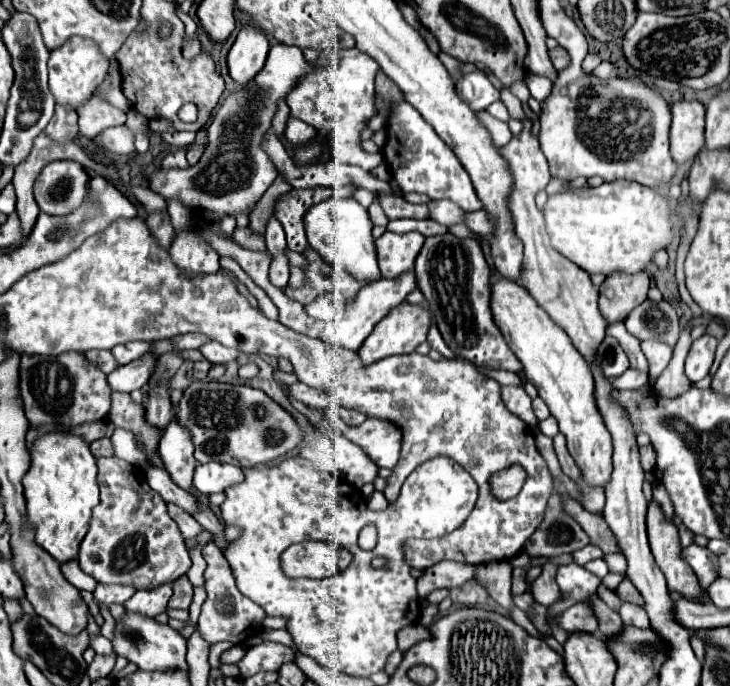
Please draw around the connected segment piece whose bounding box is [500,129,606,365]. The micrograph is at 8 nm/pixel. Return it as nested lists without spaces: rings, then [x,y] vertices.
[[[524,129],[522,135],[512,137],[512,141],[506,147],[500,147],[500,153],[508,163],[510,175],[514,177],[508,205],[510,205],[510,217],[514,217],[514,233],[518,233],[518,239],[524,245],[520,283],[528,289],[528,293],[536,299],[536,303],[544,307],[544,311],[548,311],[552,321],[556,321],[568,333],[574,347],[582,353],[582,357],[590,365],[590,361],[594,361],[594,349],[598,349],[598,341],[606,337],[606,323],[604,317],[600,315],[598,289],[592,285],[590,275],[572,261],[568,261],[550,245],[544,217],[534,203],[536,193],[542,191],[550,181],[548,161],[540,151],[538,139],[530,135],[530,129]]]

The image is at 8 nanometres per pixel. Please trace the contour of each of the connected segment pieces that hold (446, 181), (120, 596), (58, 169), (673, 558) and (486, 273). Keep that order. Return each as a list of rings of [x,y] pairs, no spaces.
[[[400,103],[394,107],[386,129],[388,139],[382,149],[382,155],[384,161],[392,167],[392,173],[404,193],[418,191],[430,195],[430,199],[450,199],[458,203],[464,211],[482,209],[482,201],[478,199],[474,185],[454,151],[438,137],[432,125],[426,123],[410,103]]]
[[[98,583],[96,591],[94,591],[94,599],[104,603],[104,605],[112,605],[112,603],[124,603],[130,595],[134,595],[134,587],[126,587],[126,585],[102,585]]]
[[[50,161],[34,181],[38,207],[48,215],[66,215],[86,197],[88,175],[76,161]]]
[[[652,499],[648,503],[646,513],[646,529],[648,529],[648,541],[652,555],[656,559],[656,565],[666,575],[668,587],[672,591],[680,591],[688,599],[694,599],[700,595],[700,585],[686,561],[682,561],[682,547],[678,529],[672,519],[666,517],[662,507]]]
[[[452,233],[428,237],[416,257],[416,277],[434,321],[456,357],[472,361],[484,369],[522,371],[522,363],[514,353],[510,353],[510,347],[492,321],[490,267],[474,239],[458,239]]]

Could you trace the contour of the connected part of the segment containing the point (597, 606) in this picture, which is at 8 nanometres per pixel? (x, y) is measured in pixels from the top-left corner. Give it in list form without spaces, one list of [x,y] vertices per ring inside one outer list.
[[[592,595],[590,599],[590,605],[600,621],[600,633],[602,637],[614,637],[614,633],[620,633],[622,631],[622,619],[618,617],[618,613],[614,613],[604,601],[600,601],[598,595]]]

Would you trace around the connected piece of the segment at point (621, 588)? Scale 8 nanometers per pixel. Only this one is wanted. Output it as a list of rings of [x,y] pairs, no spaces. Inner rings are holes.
[[[624,579],[624,581],[618,585],[616,595],[618,595],[622,601],[628,601],[628,603],[634,603],[634,605],[640,605],[640,607],[642,607],[642,601],[644,601],[644,599],[638,595],[638,589],[634,589],[634,585],[632,585],[628,579]]]

